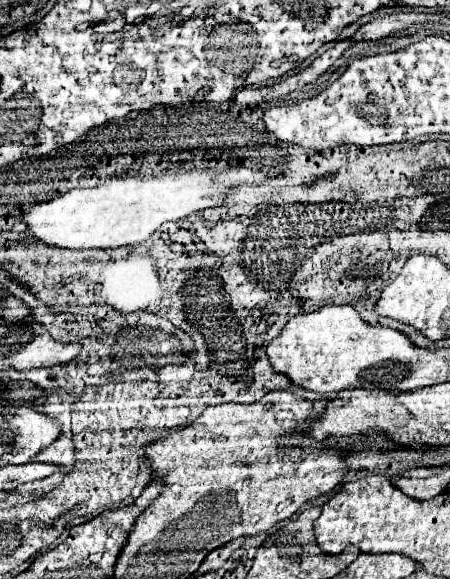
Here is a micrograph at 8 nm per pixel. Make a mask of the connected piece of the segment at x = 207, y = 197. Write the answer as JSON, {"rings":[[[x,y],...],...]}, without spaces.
{"rings":[[[230,167],[226,171],[214,173],[200,173],[200,171],[188,171],[188,173],[174,173],[164,177],[126,177],[126,179],[106,179],[102,185],[92,189],[72,189],[64,195],[58,195],[50,201],[38,203],[32,209],[24,211],[20,219],[26,225],[26,237],[30,237],[36,243],[44,243],[48,247],[58,249],[114,249],[122,245],[138,245],[146,241],[162,223],[166,221],[178,221],[188,217],[194,211],[202,211],[208,207],[218,207],[224,203],[224,191],[238,189],[240,185],[256,185],[266,181],[266,173],[262,171],[250,171],[246,167]]]}

